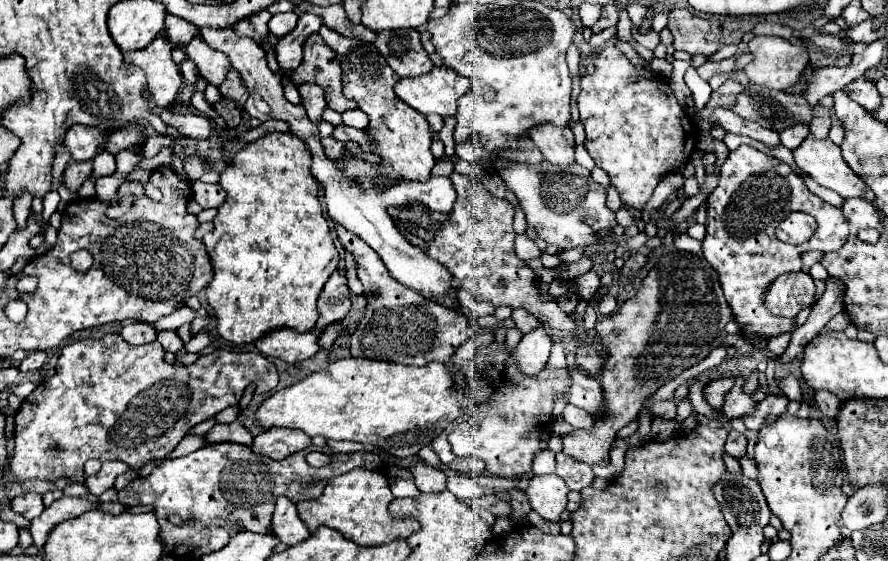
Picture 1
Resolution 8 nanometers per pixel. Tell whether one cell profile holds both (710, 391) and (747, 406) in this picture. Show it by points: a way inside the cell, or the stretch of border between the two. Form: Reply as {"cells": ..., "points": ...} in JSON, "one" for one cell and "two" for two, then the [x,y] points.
{"cells":"two","points":[[722,410],[725,396],[731,390],[731,387],[733,387],[734,380]]}

